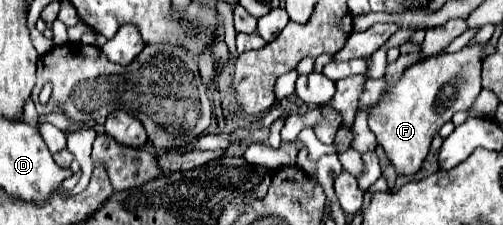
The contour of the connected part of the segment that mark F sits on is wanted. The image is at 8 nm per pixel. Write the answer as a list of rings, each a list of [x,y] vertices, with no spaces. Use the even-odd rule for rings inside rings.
[[[465,45],[457,53],[443,51],[415,63],[403,73],[389,97],[375,107],[369,117],[369,129],[377,135],[377,141],[383,145],[399,175],[419,171],[429,153],[431,139],[437,135],[441,125],[451,121],[453,113],[471,107],[481,91],[483,53],[485,45]],[[447,85],[453,85],[455,91],[445,91]]]

